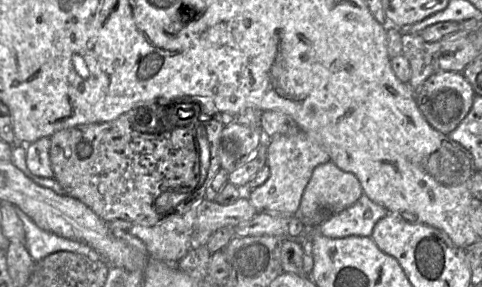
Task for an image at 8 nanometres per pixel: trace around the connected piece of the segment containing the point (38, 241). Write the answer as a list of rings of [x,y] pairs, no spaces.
[[[16,207],[16,212],[24,225],[25,247],[35,262],[59,251],[81,254],[93,261],[100,260],[100,255],[89,245],[45,231],[39,228],[21,209]]]

